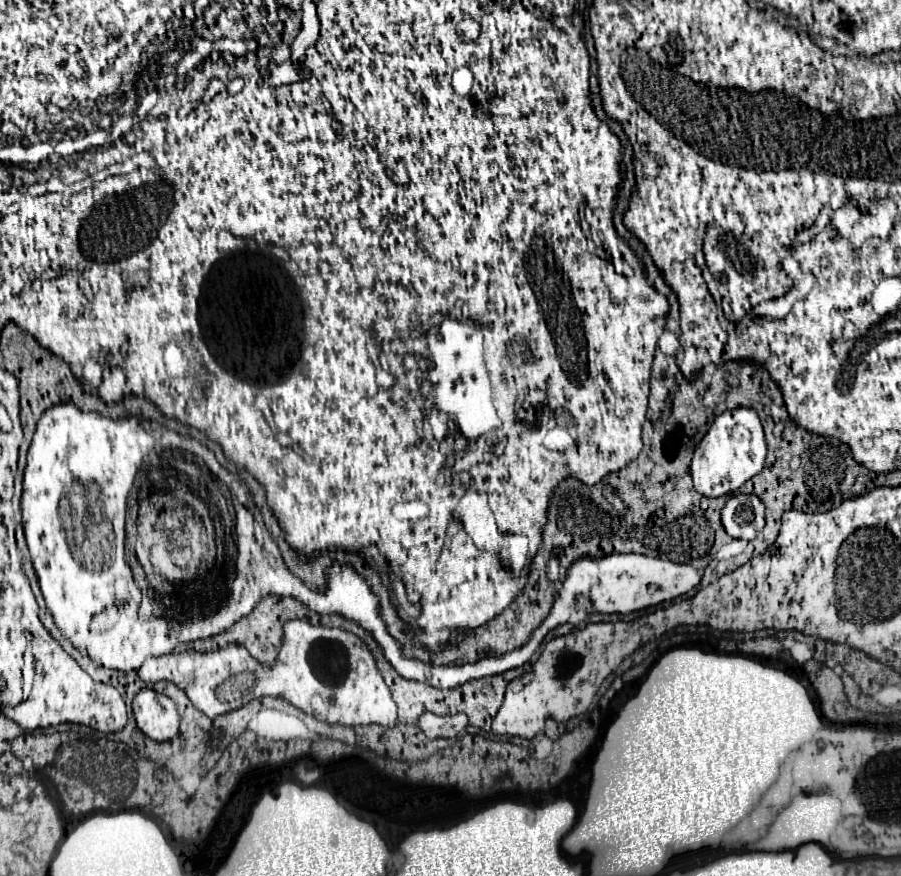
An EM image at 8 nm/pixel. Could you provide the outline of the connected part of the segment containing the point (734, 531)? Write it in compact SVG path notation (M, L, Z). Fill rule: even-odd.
M733 495L721 513L721 523L731 537L751 541L765 527L765 505L757 495Z

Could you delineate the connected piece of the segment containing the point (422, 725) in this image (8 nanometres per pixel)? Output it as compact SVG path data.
M425 711L419 715L417 719L417 727L429 737L429 739L439 739L443 737L443 717L431 713L431 711Z

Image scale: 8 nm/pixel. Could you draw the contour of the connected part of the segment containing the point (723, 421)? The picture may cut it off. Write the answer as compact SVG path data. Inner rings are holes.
M737 407L731 411L723 411L723 415L715 417L709 431L695 447L695 455L691 461L691 475L695 489L705 497L729 495L763 469L765 455L767 445L757 411L751 407Z

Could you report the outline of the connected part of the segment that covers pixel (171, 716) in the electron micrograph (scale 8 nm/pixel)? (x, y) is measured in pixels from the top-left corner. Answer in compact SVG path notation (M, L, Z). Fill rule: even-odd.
M141 689L133 699L137 727L153 741L169 741L179 733L177 705L163 693Z

